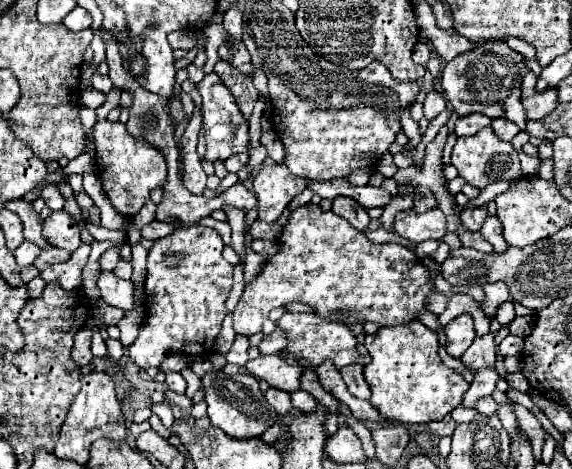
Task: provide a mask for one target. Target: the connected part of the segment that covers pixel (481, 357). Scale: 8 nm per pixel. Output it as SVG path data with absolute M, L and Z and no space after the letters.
M488 332L484 336L476 336L470 348L460 358L468 368L480 370L480 368L494 368L496 366L496 342L494 334Z

